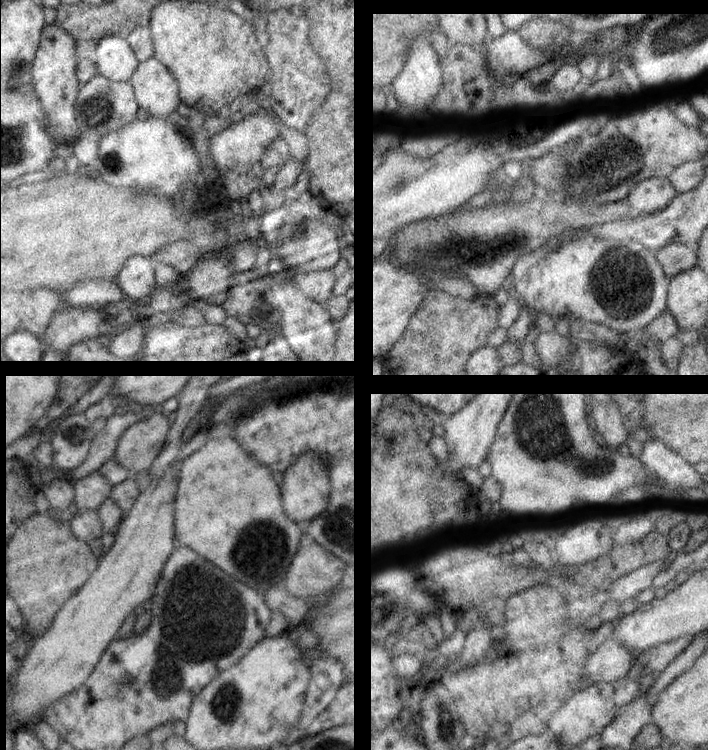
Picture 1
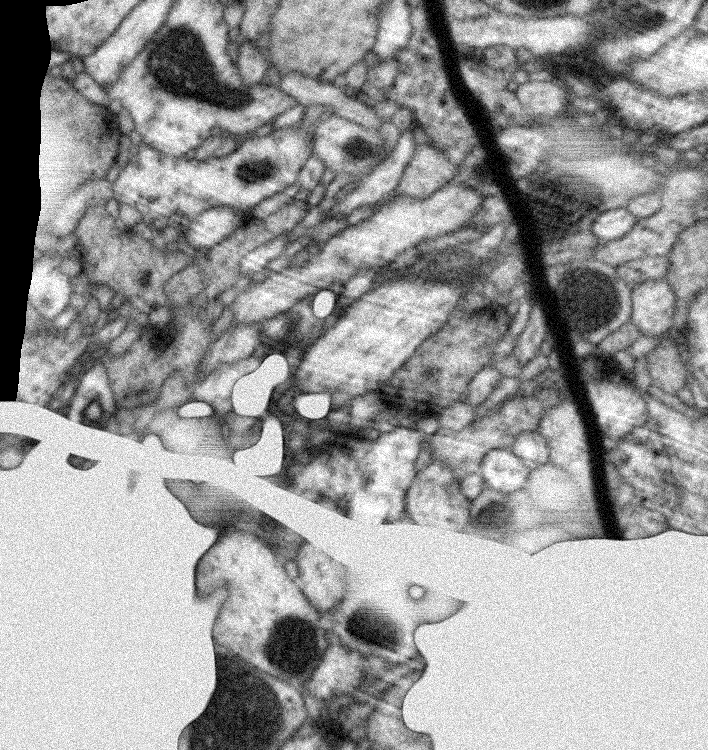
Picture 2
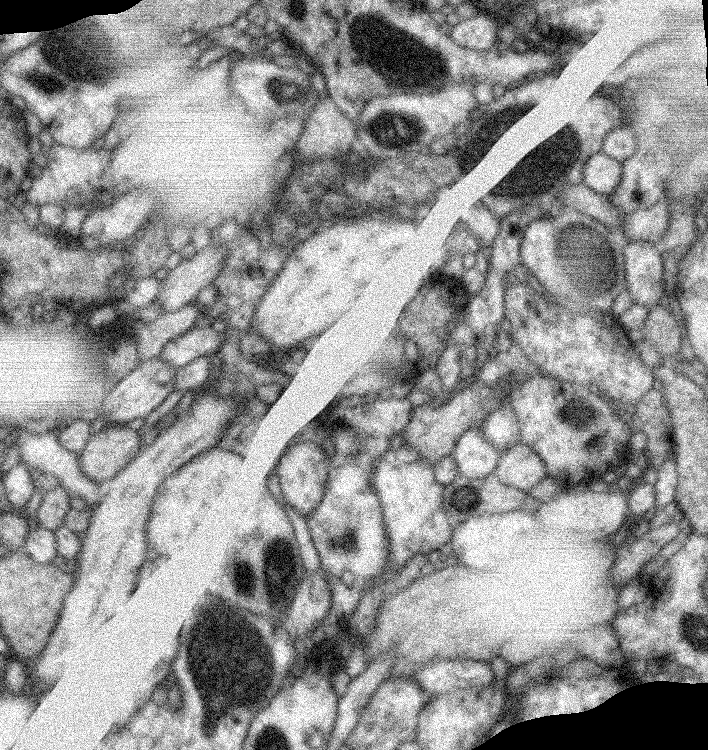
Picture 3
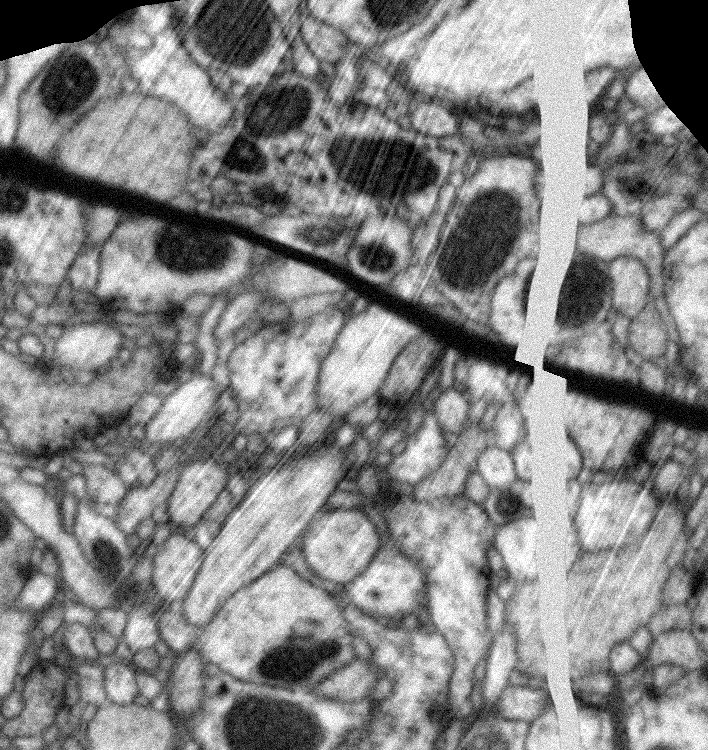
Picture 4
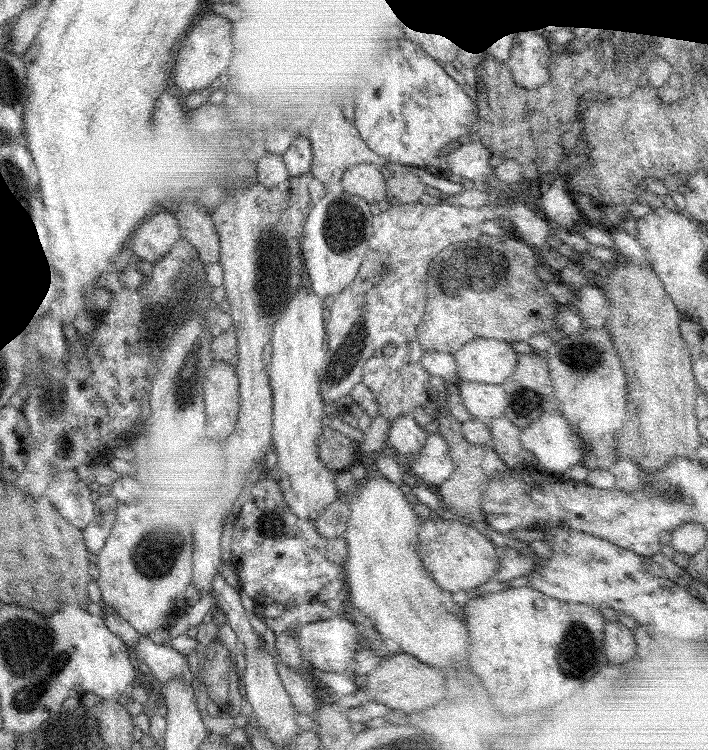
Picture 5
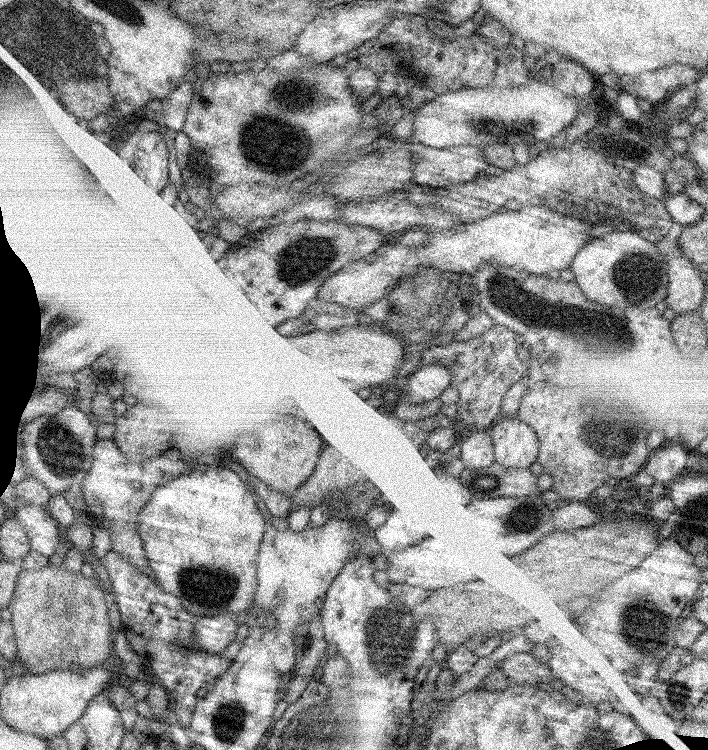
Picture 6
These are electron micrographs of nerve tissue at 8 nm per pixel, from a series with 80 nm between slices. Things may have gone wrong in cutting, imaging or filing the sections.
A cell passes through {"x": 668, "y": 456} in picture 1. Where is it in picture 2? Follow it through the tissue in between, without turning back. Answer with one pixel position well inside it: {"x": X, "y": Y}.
{"x": 308, "y": 94}

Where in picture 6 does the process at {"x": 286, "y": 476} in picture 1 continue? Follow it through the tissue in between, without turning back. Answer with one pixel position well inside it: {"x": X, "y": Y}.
{"x": 282, "y": 451}

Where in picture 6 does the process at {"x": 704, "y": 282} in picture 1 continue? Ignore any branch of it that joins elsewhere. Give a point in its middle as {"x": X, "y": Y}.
{"x": 685, "y": 292}

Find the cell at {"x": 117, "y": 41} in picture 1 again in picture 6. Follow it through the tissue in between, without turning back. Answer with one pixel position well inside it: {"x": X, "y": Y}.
{"x": 476, "y": 453}

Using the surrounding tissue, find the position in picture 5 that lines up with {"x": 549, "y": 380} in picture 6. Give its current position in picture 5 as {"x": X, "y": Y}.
{"x": 416, "y": 322}

